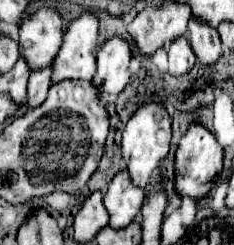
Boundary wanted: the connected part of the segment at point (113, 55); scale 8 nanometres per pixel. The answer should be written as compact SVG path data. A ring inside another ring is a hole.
M113 37L103 43L97 55L97 71L91 79L95 87L103 93L117 95L129 83L129 61L131 61L131 47L121 37Z

